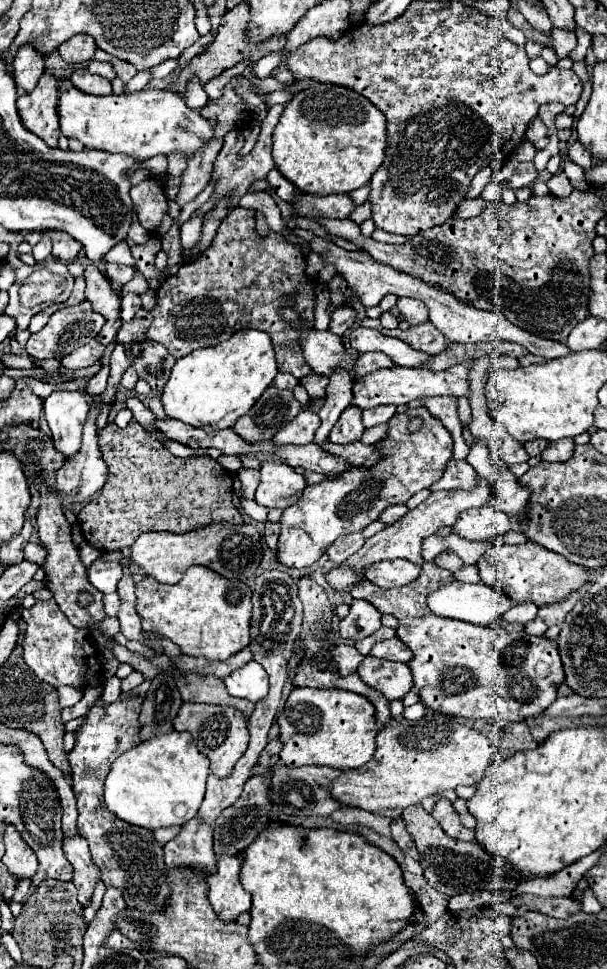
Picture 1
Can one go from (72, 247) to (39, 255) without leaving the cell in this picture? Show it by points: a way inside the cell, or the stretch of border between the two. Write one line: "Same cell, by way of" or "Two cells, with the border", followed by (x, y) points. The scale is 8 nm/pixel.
Two cells, with the border (47, 234), (51, 237), (53, 244), (51, 258)

